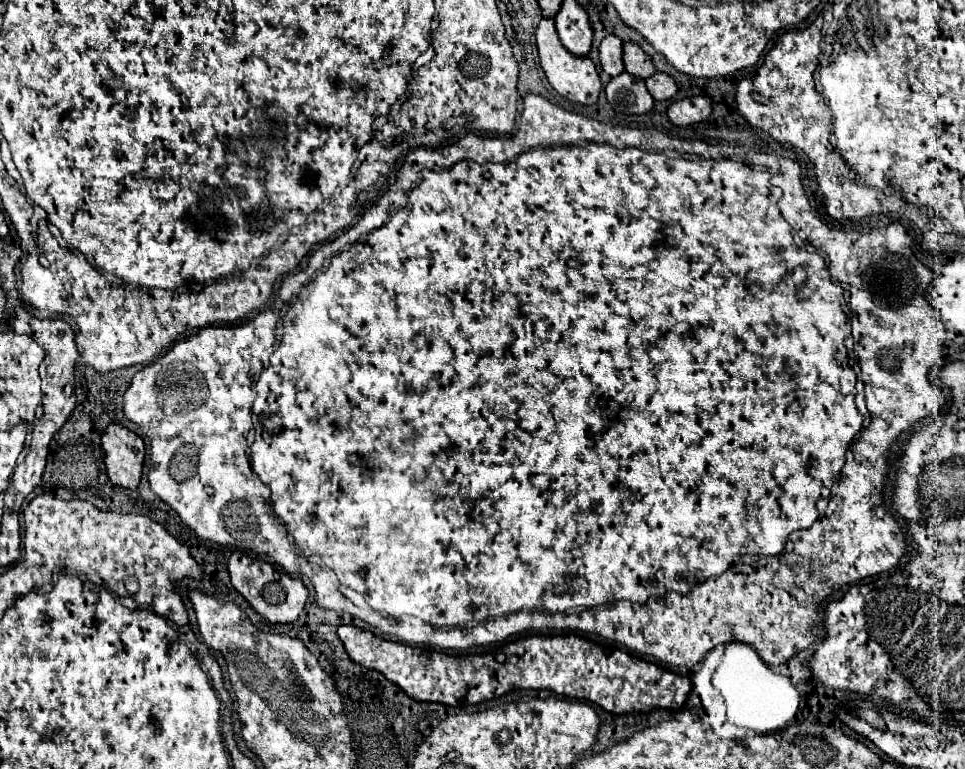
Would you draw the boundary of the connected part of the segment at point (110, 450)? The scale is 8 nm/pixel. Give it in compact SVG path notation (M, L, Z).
M109 424L101 434L103 462L113 484L135 490L141 480L145 444L143 440L121 424Z

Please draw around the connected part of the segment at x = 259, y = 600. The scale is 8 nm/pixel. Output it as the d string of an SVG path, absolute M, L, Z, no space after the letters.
M233 552L229 558L229 576L233 588L251 604L255 612L259 612L263 618L267 618L273 624L285 624L285 622L295 622L297 616L301 614L305 602L307 602L307 588L301 578L291 576L287 572L275 570L273 564L261 562L257 558L251 558L243 552Z

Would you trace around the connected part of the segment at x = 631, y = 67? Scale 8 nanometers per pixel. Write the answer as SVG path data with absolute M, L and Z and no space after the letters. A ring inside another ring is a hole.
M625 42L623 44L623 64L625 64L625 70L633 76L641 76L643 80L647 76L653 76L655 74L655 68L653 68L653 62L651 58L633 42Z

